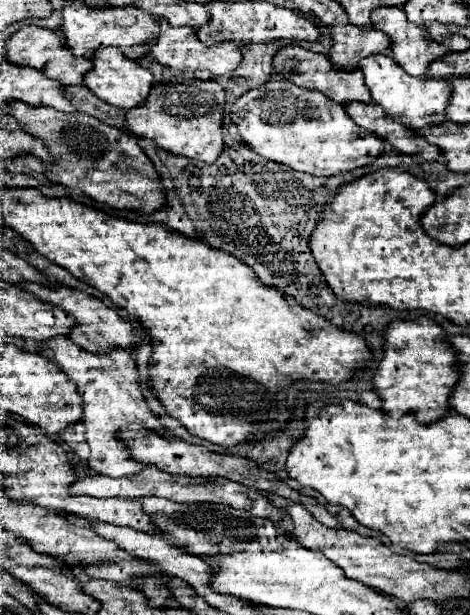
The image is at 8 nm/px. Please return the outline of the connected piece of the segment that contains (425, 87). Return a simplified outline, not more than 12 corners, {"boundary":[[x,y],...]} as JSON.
{"boundary":[[391,55],[359,67],[373,101],[409,129],[447,123],[449,79],[411,77]]}

